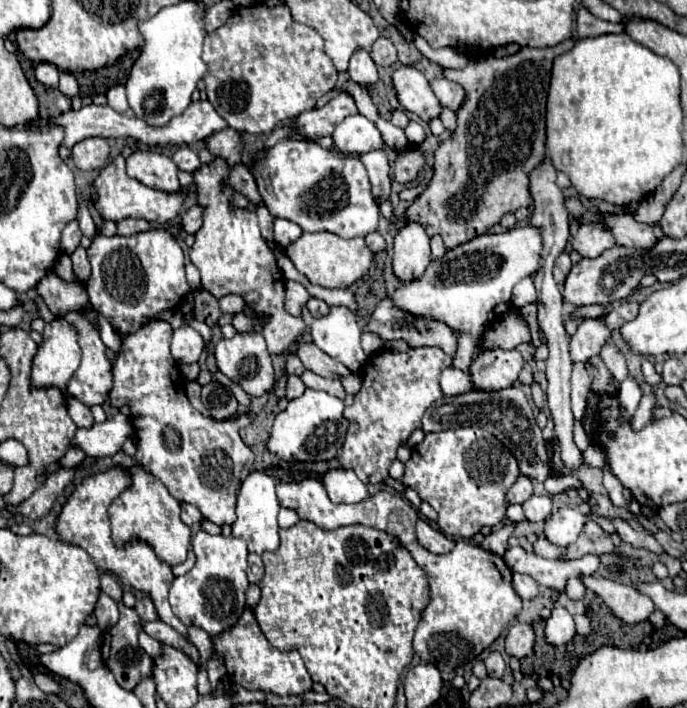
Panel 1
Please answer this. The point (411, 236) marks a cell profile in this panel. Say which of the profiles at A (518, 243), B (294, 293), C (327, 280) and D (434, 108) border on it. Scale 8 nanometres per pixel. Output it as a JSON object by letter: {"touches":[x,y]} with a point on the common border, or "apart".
{"A":{"touches":[421,275]},"B":"apart","C":"apart","D":"apart"}

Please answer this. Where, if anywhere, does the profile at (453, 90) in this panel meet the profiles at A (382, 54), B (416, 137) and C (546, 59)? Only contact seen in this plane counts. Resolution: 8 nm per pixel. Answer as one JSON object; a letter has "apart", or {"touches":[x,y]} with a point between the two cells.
{"A":"apart","B":"apart","C":{"touches":[463,88]}}

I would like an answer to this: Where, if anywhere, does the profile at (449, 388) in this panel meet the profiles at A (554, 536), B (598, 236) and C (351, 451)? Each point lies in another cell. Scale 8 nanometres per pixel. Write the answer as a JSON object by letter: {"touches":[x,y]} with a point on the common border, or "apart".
{"A":"apart","B":"apart","C":{"touches":[439,379]}}

